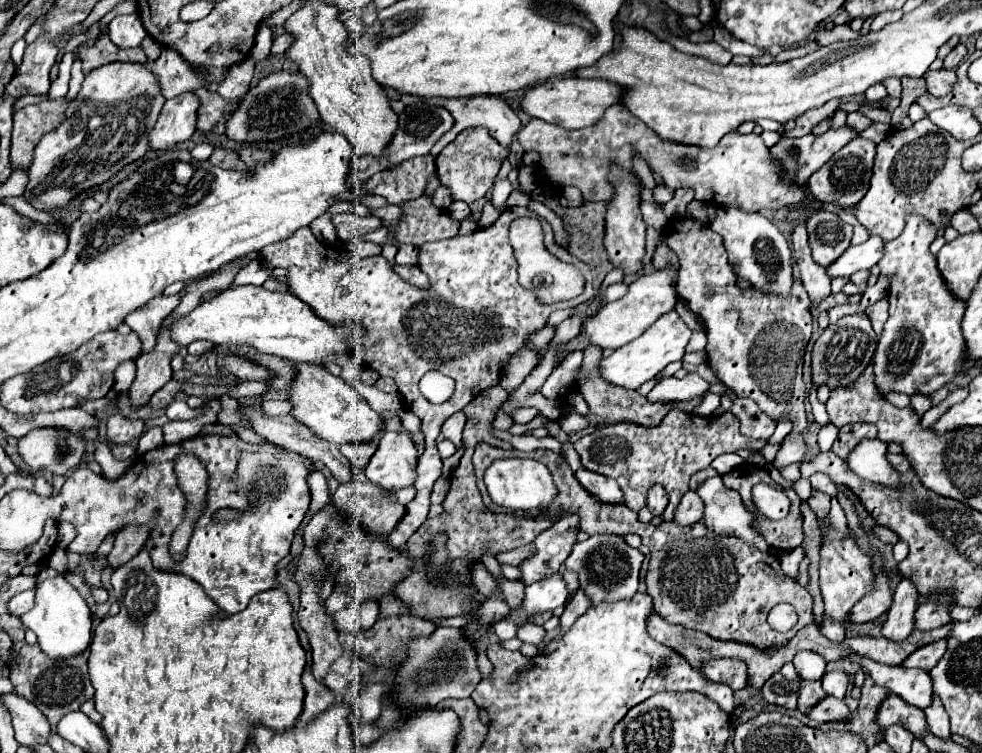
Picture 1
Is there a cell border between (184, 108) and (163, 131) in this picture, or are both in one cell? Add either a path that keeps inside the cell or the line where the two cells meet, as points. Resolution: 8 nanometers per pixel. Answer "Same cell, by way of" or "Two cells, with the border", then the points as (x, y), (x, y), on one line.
Same cell, by way of (172, 129)

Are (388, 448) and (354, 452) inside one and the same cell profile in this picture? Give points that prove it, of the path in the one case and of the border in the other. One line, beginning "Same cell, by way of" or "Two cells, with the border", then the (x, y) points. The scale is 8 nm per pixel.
Two cells, with the border (365, 470), (367, 463), (370, 461), (370, 458), (372, 458), (372, 456), (376, 453), (379, 444), (378, 438)

